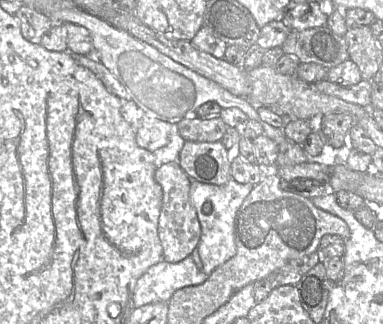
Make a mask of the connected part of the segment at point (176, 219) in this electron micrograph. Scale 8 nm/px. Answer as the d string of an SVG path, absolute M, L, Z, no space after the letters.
M177 162L157 166L155 180L162 188L163 200L158 221L158 234L163 248L163 260L177 263L192 254L201 237L201 225L190 199L191 180Z

